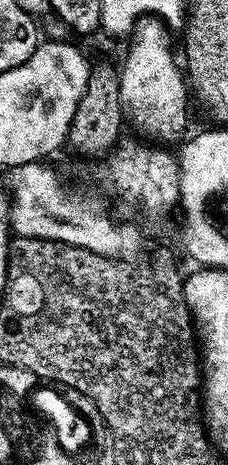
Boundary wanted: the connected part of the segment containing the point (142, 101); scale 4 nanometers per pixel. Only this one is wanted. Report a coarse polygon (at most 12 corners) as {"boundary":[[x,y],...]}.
{"boundary":[[140,19],[119,74],[126,123],[184,139],[187,92],[168,25]]}

